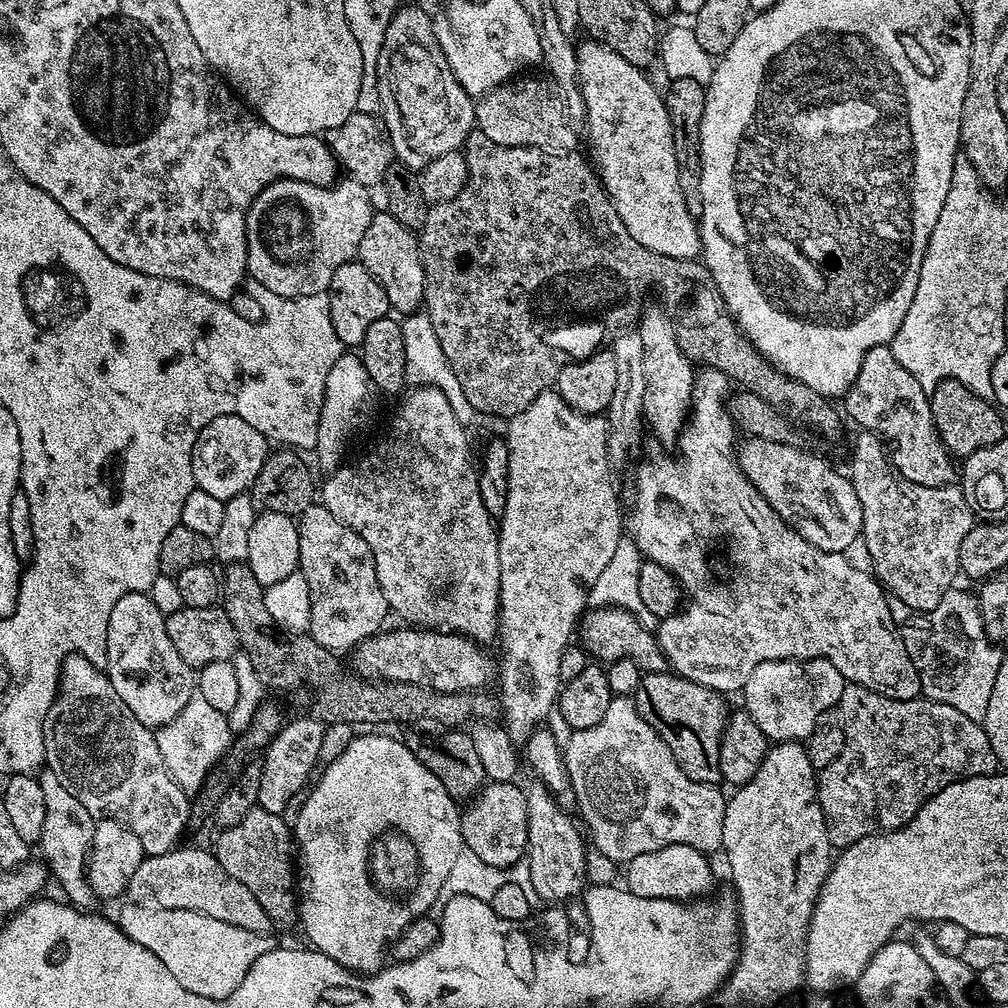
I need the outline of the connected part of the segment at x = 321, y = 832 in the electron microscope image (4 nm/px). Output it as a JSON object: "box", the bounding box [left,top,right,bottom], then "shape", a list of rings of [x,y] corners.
{"box":[294,736,462,974],"shape":[[[360,736],[357,740],[352,740],[340,752],[340,757],[325,770],[320,776],[320,781],[316,785],[311,785],[310,791],[303,797],[304,805],[300,808],[300,813],[296,816],[296,824],[294,822],[294,845],[295,851],[298,853],[298,924],[304,927],[304,936],[309,945],[315,948],[317,952],[326,954],[330,958],[334,958],[334,962],[338,962],[344,968],[353,969],[361,974],[372,974],[377,971],[385,963],[384,951],[389,951],[390,945],[395,942],[411,923],[420,917],[427,917],[432,911],[432,903],[441,899],[440,891],[442,890],[442,882],[446,882],[446,877],[450,874],[450,870],[454,867],[454,861],[458,859],[458,854],[462,851],[462,841],[460,839],[460,814],[461,809],[458,807],[457,801],[450,798],[450,794],[446,790],[446,786],[442,786],[442,782],[438,782],[438,778],[434,778],[434,774],[430,774],[430,770],[426,770],[424,760],[416,757],[406,745],[400,740],[395,740],[392,736]]]}

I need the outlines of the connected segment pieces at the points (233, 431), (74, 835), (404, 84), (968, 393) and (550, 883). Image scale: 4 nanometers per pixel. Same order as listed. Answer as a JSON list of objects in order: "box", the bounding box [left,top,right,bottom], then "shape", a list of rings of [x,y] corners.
[{"box":[192,416,270,501],"shape":[[[237,416],[214,418],[205,424],[192,448],[192,473],[196,487],[222,501],[248,492],[256,483],[269,451],[270,441],[261,432],[254,430],[250,422]]]},{"box":[37,769,98,910],"shape":[[[43,769],[37,775],[37,780],[45,799],[45,821],[43,822],[43,833],[38,841],[39,848],[41,847],[44,852],[43,861],[51,877],[62,886],[66,894],[65,899],[73,907],[81,910],[93,909],[98,898],[88,882],[87,861],[97,821],[86,810],[86,806],[83,806],[82,802],[70,793],[70,790],[61,785],[53,771]]]},{"box":[376,6,476,170],"shape":[[[405,6],[384,25],[384,37],[380,40],[380,53],[376,56],[376,93],[380,99],[379,115],[388,141],[392,144],[392,155],[407,168],[419,170],[425,168],[434,158],[442,154],[463,149],[464,139],[476,128],[476,104],[473,97],[462,90],[454,78],[438,42],[434,38],[432,16],[420,8]]]},{"box":[928,380,1005,457],"shape":[[[941,380],[931,389],[928,405],[936,423],[936,433],[953,457],[969,456],[974,454],[974,450],[982,450],[982,446],[994,446],[994,442],[1005,439],[1001,413],[983,395],[959,384],[957,380]]]},{"box":[525,781,587,904],"shape":[[[533,781],[532,786],[525,789],[527,794],[527,838],[528,851],[528,883],[538,888],[544,896],[550,896],[554,904],[568,898],[574,898],[578,892],[578,884],[586,884],[586,855],[587,845],[584,846],[583,833],[579,825],[574,825],[571,816],[561,808],[552,792],[540,781]]]}]

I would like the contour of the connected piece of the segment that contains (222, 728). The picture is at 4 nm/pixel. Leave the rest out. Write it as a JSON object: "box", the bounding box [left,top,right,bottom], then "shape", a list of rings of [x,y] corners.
{"box":[155,694,234,790],"shape":[[[193,694],[190,702],[182,706],[182,714],[171,720],[169,724],[155,729],[158,750],[162,750],[162,762],[166,770],[178,782],[178,786],[185,790],[205,787],[206,781],[213,775],[212,767],[224,756],[228,743],[233,743],[234,732],[228,725],[229,717],[223,712],[214,710],[214,706],[206,703],[206,698]]]}

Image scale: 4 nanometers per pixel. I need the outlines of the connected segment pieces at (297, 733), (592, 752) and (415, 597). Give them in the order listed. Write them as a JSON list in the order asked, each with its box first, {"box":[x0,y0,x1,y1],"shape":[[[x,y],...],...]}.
[{"box":[257,714,326,816],"shape":[[[305,714],[297,720],[289,719],[284,727],[273,735],[268,747],[262,752],[262,774],[257,798],[259,808],[280,816],[287,813],[292,799],[296,795],[299,797],[309,783],[308,775],[311,774],[312,767],[315,766],[316,759],[324,748],[324,731],[326,731],[324,721],[316,719],[311,714]]]},{"box":[562,695,725,862],"shape":[[[613,695],[610,707],[598,726],[575,730],[571,735],[568,744],[566,740],[562,748],[564,765],[576,795],[576,808],[584,819],[583,827],[596,843],[593,844],[595,851],[615,862],[636,860],[638,854],[675,844],[694,846],[694,850],[705,854],[721,851],[725,793],[720,793],[721,789],[715,784],[694,782],[680,769],[666,742],[662,742],[660,735],[640,717],[632,696]]]},{"box":[319,386,500,646],"shape":[[[416,386],[404,398],[388,424],[384,441],[358,457],[356,464],[334,469],[322,480],[319,499],[368,547],[375,587],[404,619],[401,621],[428,630],[459,632],[488,646],[497,639],[500,626],[500,534],[497,521],[486,512],[479,493],[478,468],[474,460],[472,464],[465,425],[454,418],[446,394],[437,388]]]}]

